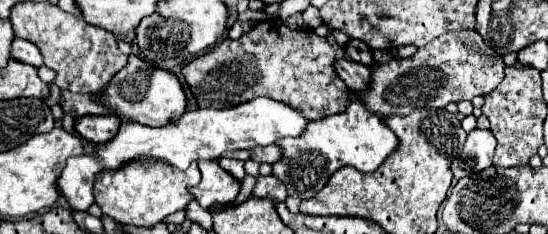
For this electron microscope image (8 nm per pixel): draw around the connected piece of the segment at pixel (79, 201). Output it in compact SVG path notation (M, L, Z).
M257 97L253 101L229 107L229 109L195 109L185 111L183 117L171 121L165 127L145 127L131 121L121 121L117 135L95 147L91 155L69 157L61 177L57 179L59 193L67 199L73 211L87 211L93 205L93 183L97 173L121 169L125 163L139 159L165 161L177 169L187 169L199 159L219 159L221 153L237 149L253 149L273 145L283 137L297 137L305 131L309 119L285 103L269 97Z

